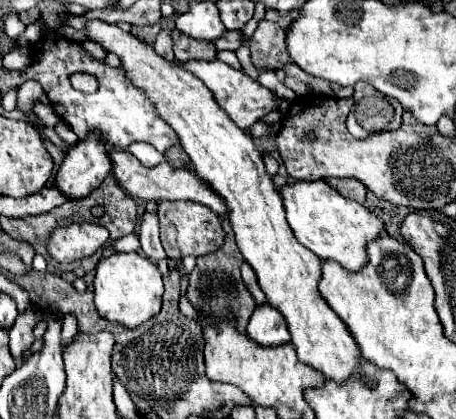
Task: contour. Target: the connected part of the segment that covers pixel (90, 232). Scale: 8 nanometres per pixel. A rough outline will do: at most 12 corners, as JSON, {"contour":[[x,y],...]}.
{"contour":[[95,223],[53,231],[47,249],[59,263],[91,257],[109,239]]}

